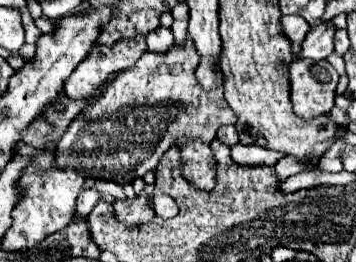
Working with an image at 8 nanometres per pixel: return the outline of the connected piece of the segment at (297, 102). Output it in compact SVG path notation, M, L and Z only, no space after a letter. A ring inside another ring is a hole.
M295 59L289 65L291 77L291 103L297 117L315 119L333 109L337 97L339 73L325 59Z

